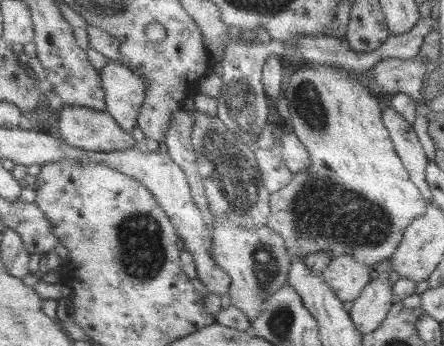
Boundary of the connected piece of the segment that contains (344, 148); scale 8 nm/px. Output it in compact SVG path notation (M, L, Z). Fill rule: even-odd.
M300 62L289 65L286 70L283 95L287 99L289 113L291 114L291 123L288 129L299 138L299 141L301 141L304 148L308 151L310 166L304 169L304 171L296 172L291 183L285 186L283 190L272 194L272 214L270 215L269 225L284 240L285 248L291 256L291 259L305 259L309 255L317 253L317 251L323 251L323 253L329 254L331 259L339 259L343 255L349 255L357 263L373 269L377 263L381 263L381 261L392 257L399 243L401 243L403 235L405 235L405 228L415 218L419 218L420 215L425 213L427 202L419 191L419 188L411 181L408 171L405 169L403 162L395 151L388 129L382 122L382 98L377 91L366 83L366 79L362 74L333 62Z

